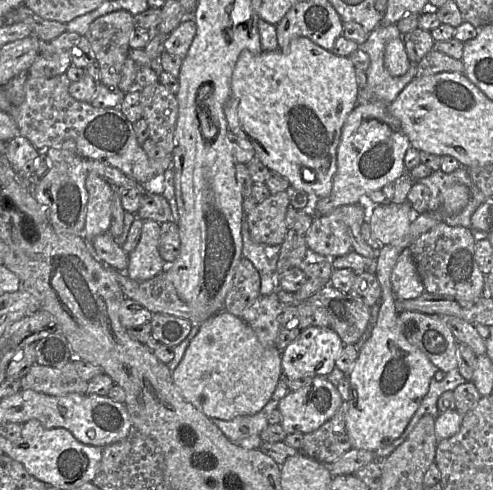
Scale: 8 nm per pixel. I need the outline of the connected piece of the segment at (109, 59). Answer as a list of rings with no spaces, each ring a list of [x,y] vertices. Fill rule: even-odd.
[[[117,10],[95,19],[85,33],[100,67],[98,84],[119,89],[121,70],[129,57],[130,38],[136,28],[133,18],[129,11]]]

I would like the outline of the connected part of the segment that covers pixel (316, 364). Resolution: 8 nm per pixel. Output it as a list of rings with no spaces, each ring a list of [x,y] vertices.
[[[307,327],[301,330],[299,335],[282,351],[282,375],[289,379],[326,376],[336,367],[335,362],[344,345],[339,335],[331,327]]]

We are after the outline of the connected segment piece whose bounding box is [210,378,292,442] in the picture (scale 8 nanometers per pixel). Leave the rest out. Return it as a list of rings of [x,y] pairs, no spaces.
[[[281,378],[269,401],[265,406],[253,415],[239,415],[231,420],[221,420],[218,418],[210,418],[223,434],[232,442],[240,442],[241,440],[259,435],[261,431],[269,424],[267,415],[278,407],[279,401],[286,396],[289,390],[286,382]]]

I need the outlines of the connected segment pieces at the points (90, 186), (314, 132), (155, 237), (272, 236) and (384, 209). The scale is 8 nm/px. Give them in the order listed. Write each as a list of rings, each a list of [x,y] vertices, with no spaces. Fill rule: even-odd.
[[[89,172],[86,178],[86,190],[88,200],[82,236],[90,254],[97,258],[92,241],[96,236],[109,231],[113,196],[118,189],[115,189],[96,173]]]
[[[294,37],[291,39],[288,49],[275,51],[263,51],[260,54],[253,54],[249,50],[244,49],[240,53],[238,60],[234,66],[231,78],[231,93],[224,107],[224,113],[228,122],[229,130],[236,136],[248,140],[256,151],[256,156],[269,169],[273,170],[285,177],[290,185],[296,190],[306,192],[313,200],[319,200],[328,196],[332,190],[333,179],[337,172],[337,148],[340,143],[342,127],[359,101],[359,86],[356,80],[356,68],[349,57],[338,56],[332,51],[328,51],[309,38]],[[304,168],[311,169],[314,172],[314,180],[308,182],[303,178]]]
[[[153,220],[143,222],[142,231],[136,248],[128,254],[128,266],[125,274],[132,280],[144,281],[153,278],[165,270],[168,263],[160,256],[158,250],[161,224]]]
[[[286,190],[259,202],[245,215],[252,240],[262,245],[280,246],[288,231],[286,212],[289,206]]]
[[[409,202],[377,204],[368,218],[375,238],[383,245],[389,245],[404,237],[416,215]]]

